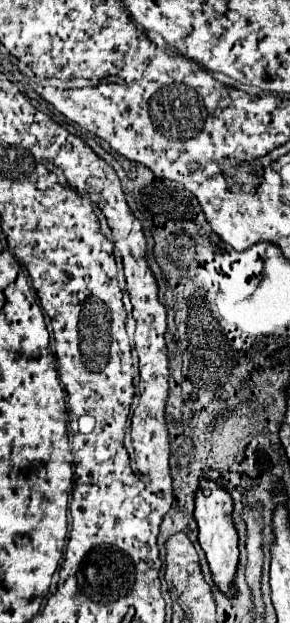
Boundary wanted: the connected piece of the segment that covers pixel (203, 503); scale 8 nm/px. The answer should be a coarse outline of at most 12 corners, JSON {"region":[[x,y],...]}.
{"region":[[201,479],[193,517],[213,579],[233,597],[237,529],[229,491]]}

